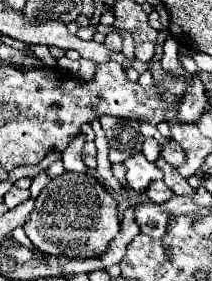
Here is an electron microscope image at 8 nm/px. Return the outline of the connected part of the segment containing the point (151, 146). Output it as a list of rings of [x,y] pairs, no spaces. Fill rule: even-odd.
[[[144,139],[144,147],[142,147],[142,153],[148,161],[156,161],[158,153],[160,153],[160,145],[156,139]]]

